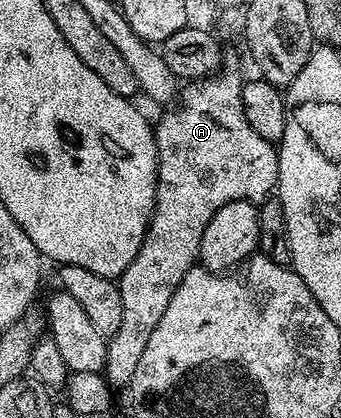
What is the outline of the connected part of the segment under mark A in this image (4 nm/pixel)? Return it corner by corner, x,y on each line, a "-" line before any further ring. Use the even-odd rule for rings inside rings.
226,67
212,77
182,86
179,102
169,109
174,111
169,111
161,120
156,120
157,200
153,206
149,228
143,237
143,245
139,253
135,253
135,261
131,261
131,265
127,265
127,269
119,276
123,321
119,325
119,333
108,340
109,348
105,358
103,374
108,379
109,386
114,389
128,388
131,377
135,377
135,365
139,365
139,357
143,357
143,349
155,325
159,325
159,317
163,317
163,312
167,310
167,304
171,302
175,289
179,289
183,277
187,277
187,273
198,262
201,238
203,229
207,229
207,221
211,221
214,213
231,201
247,199
250,203
261,205
268,195
274,194
279,173
277,147
270,140
259,137
255,129
251,129
243,113
243,78
241,79
235,68
225,69

